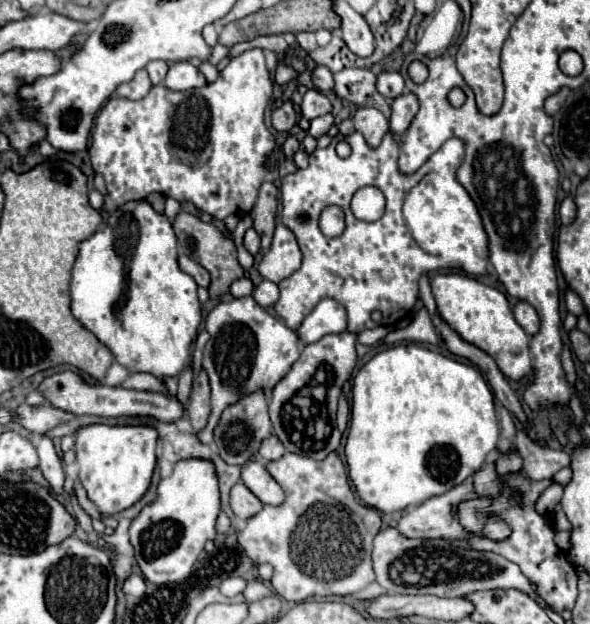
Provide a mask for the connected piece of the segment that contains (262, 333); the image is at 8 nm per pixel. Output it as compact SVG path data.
M250 295L216 305L206 317L206 331L210 333L210 339L202 351L202 369L210 379L212 413L204 431L196 433L202 443L210 443L214 439L214 429L228 405L234 405L242 397L256 391L270 393L300 357L298 335L280 319L274 319L260 305L256 305Z

